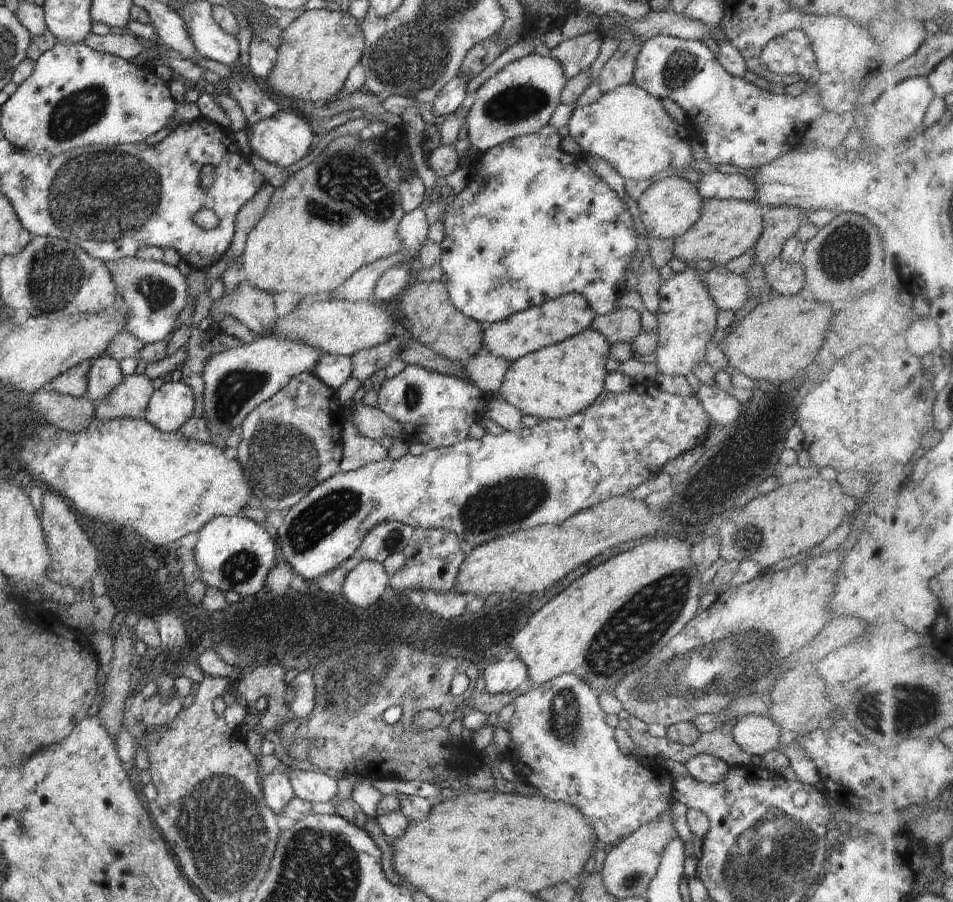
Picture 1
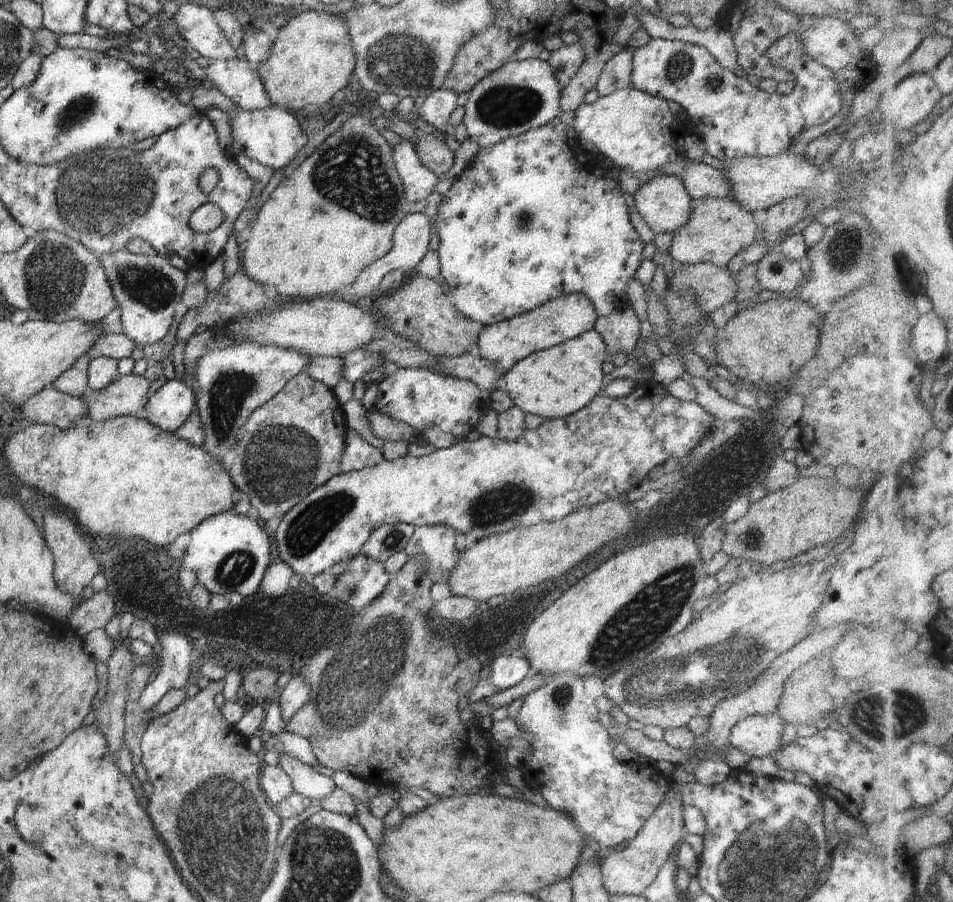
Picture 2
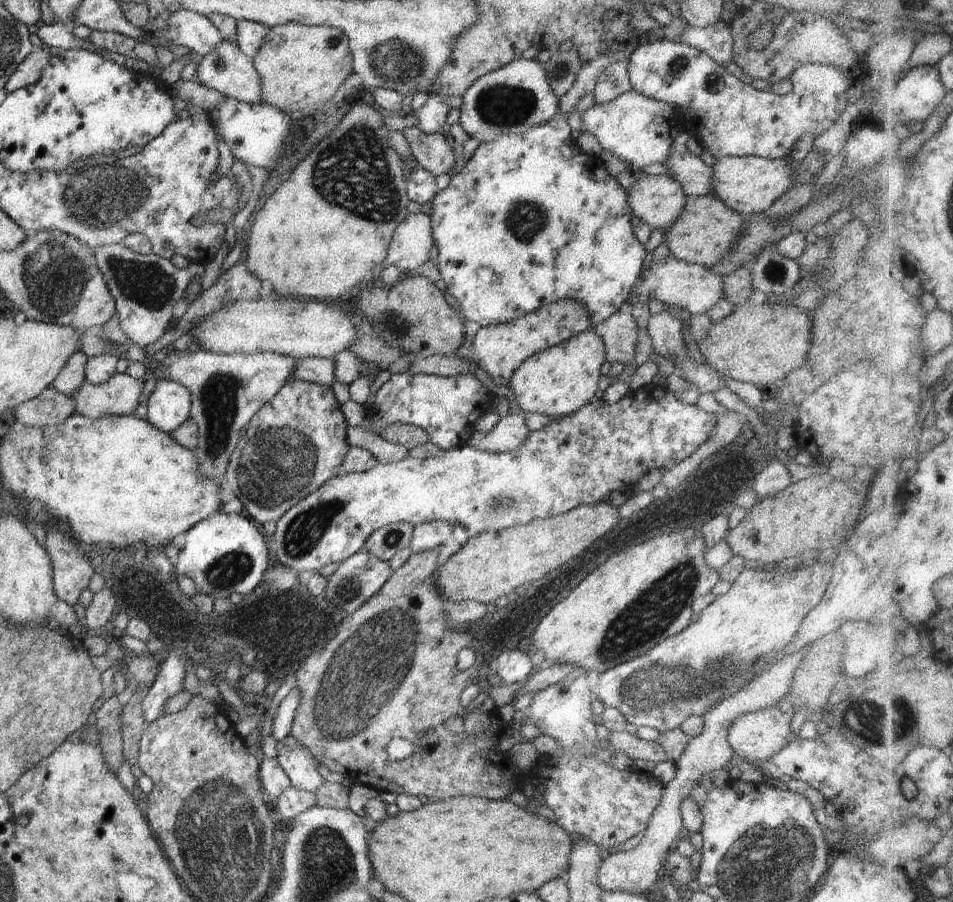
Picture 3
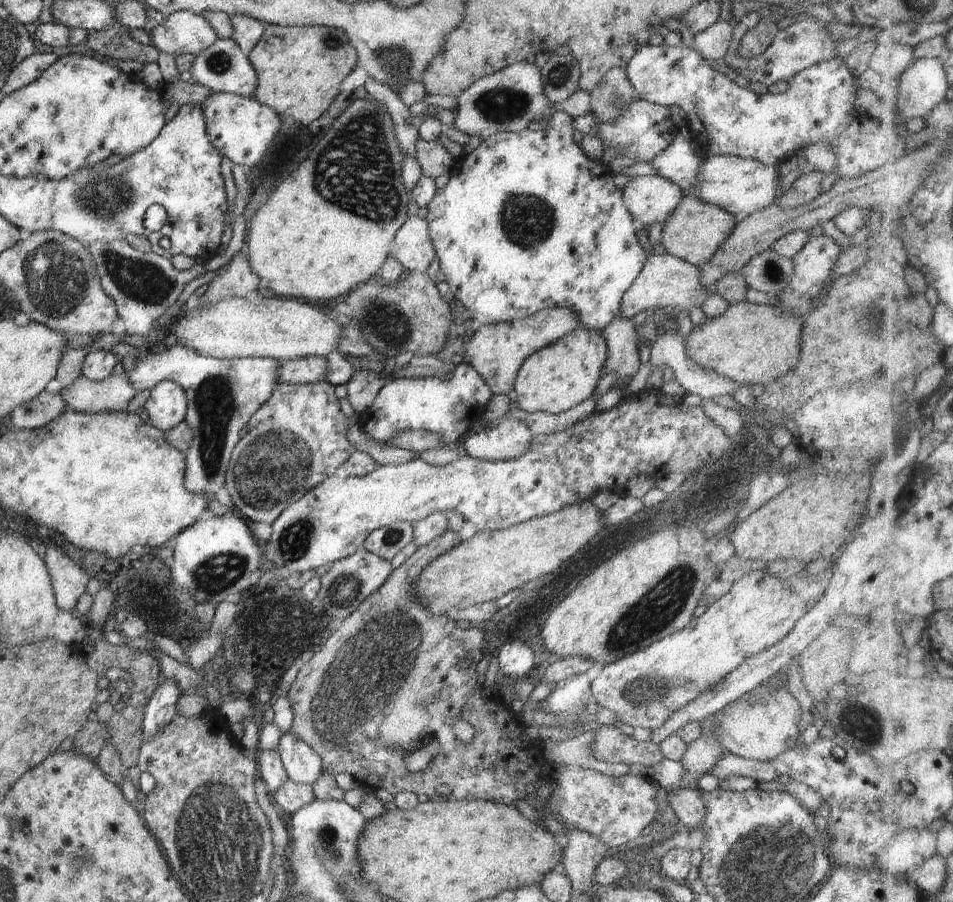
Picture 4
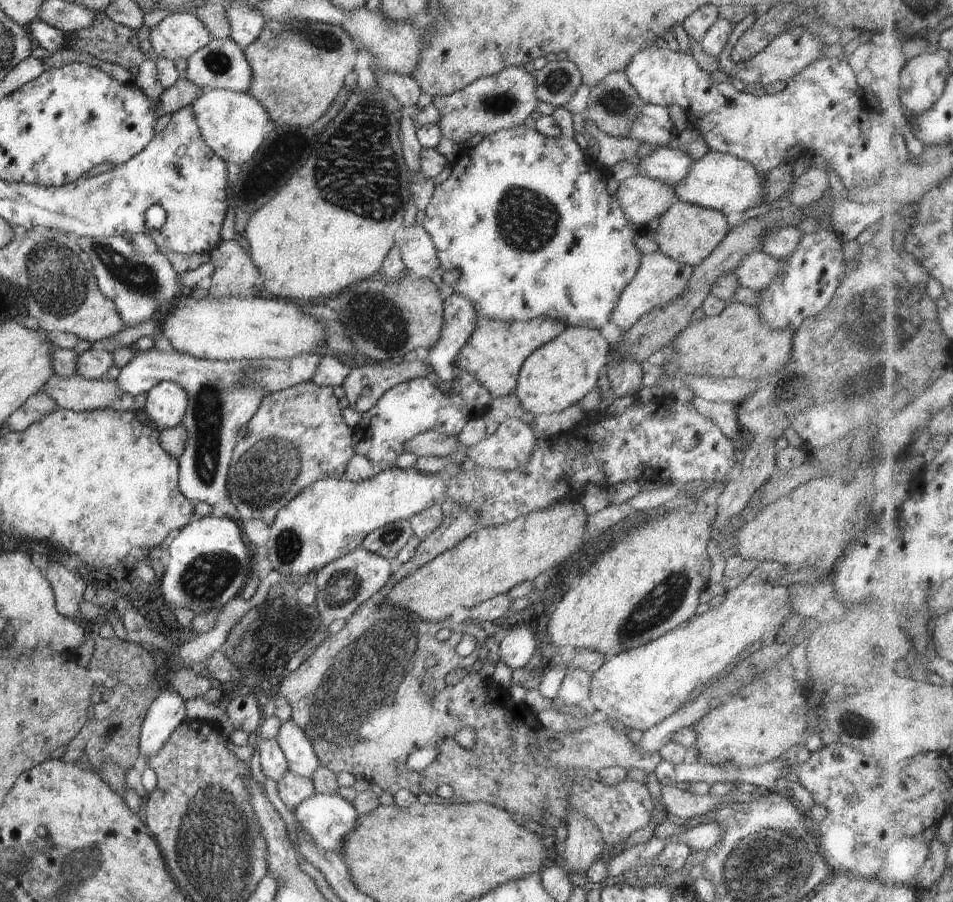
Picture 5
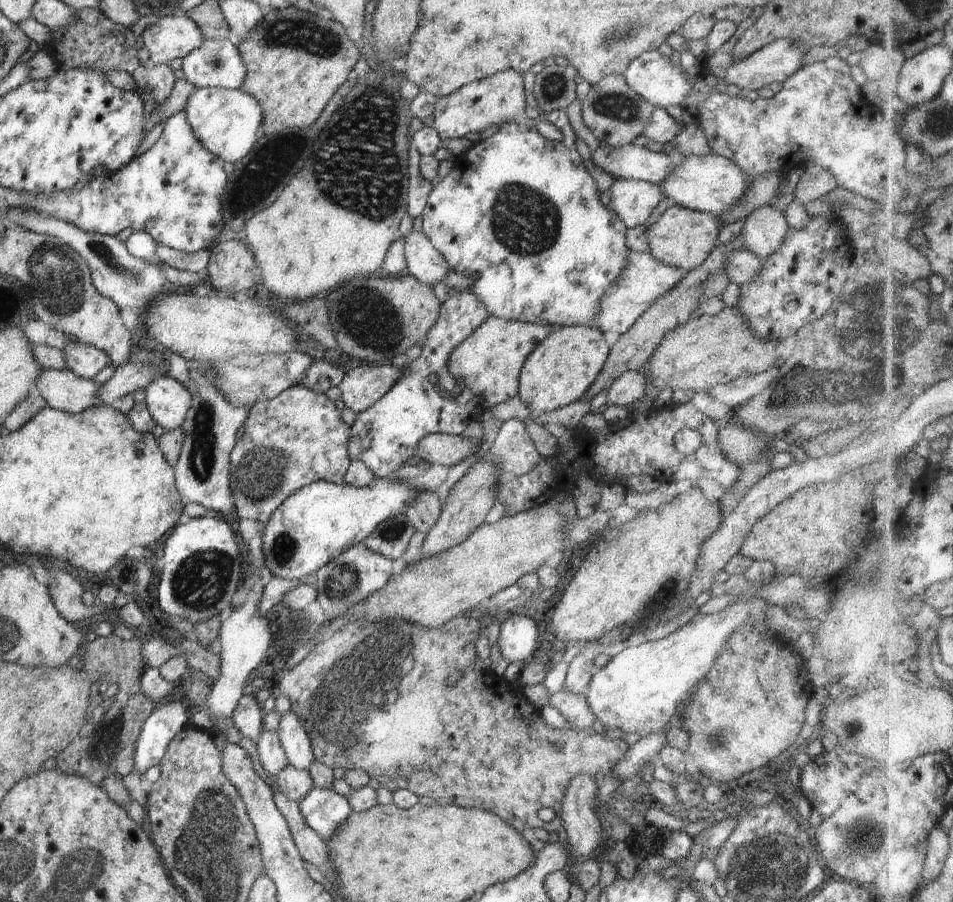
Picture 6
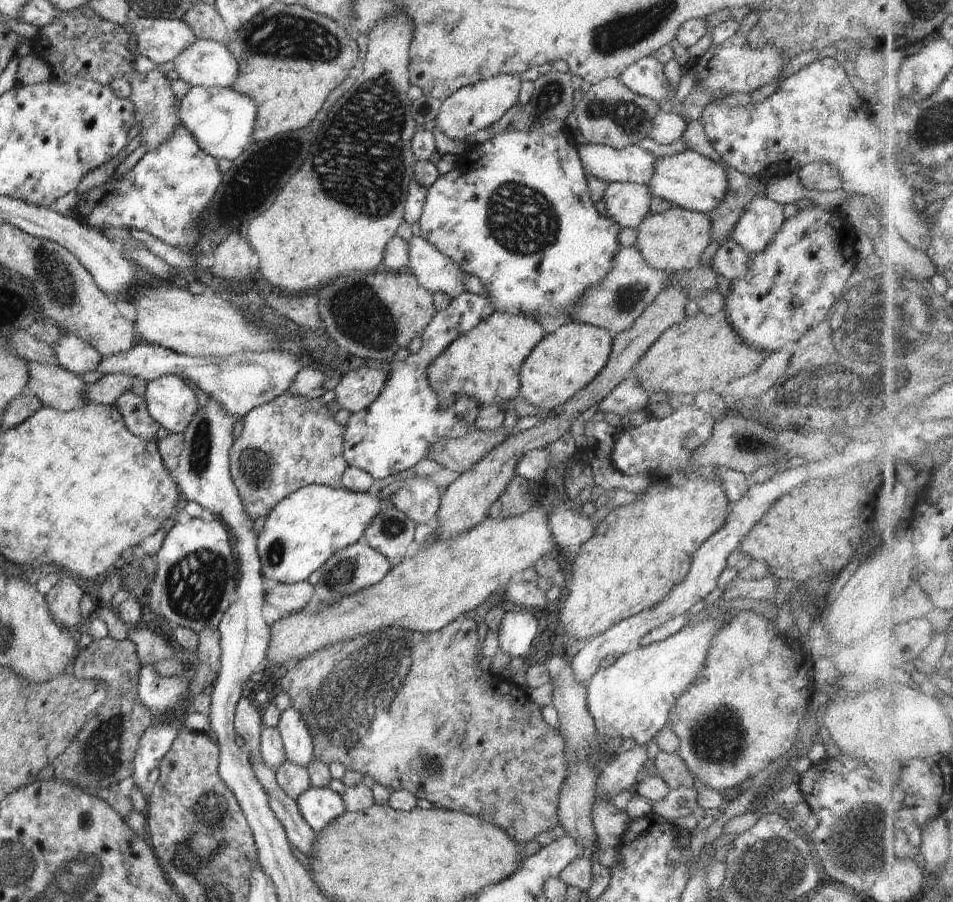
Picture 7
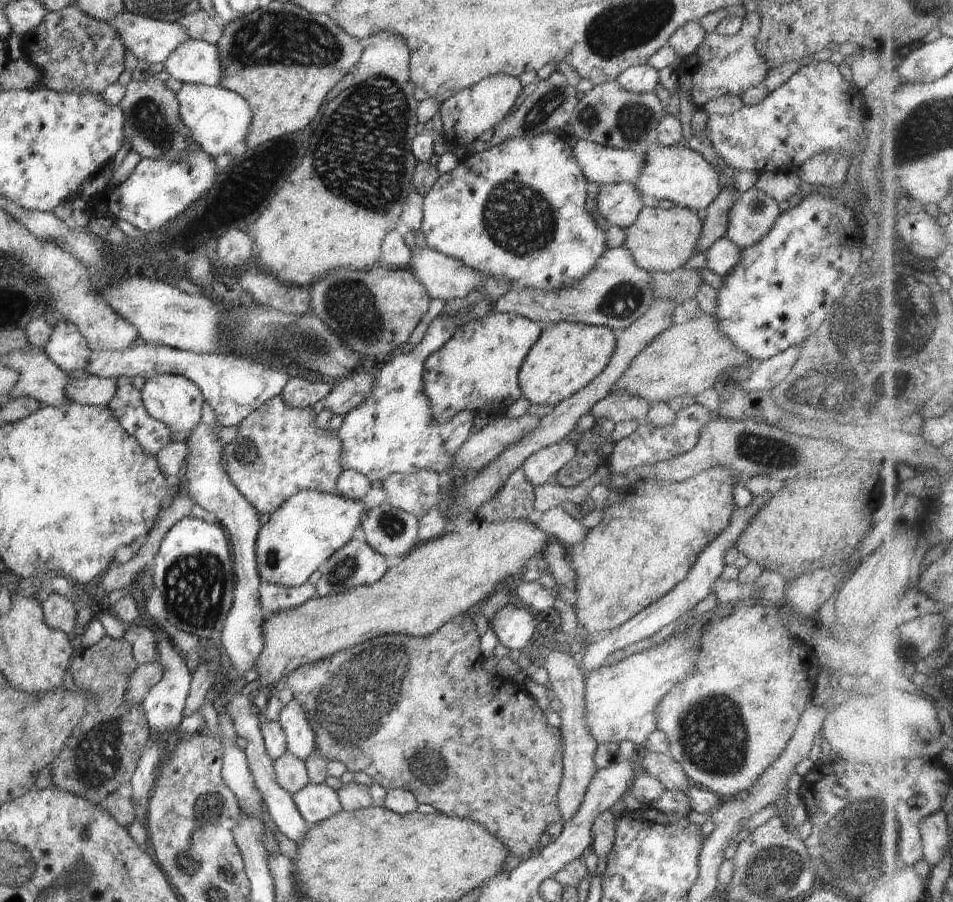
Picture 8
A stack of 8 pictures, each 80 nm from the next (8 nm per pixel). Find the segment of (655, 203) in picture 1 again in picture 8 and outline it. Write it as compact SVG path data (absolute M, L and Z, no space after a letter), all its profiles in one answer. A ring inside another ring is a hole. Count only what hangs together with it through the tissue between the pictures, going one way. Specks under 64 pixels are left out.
M628 182L600 185L598 190L598 212L608 226L622 229L632 226L645 207L642 194Z

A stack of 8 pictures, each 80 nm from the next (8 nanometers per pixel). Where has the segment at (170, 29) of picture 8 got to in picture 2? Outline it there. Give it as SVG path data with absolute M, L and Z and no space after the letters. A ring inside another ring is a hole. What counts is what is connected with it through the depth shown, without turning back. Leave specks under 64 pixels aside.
M194 3L180 5L173 16L175 32L198 54L209 59L228 60L239 51L226 40L213 17L213 12Z

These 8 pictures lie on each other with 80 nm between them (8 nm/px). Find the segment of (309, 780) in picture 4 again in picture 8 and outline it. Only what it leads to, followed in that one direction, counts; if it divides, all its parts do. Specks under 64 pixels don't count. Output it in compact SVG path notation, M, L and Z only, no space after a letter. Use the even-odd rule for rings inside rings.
M293 698L282 707L279 718L287 738L287 750L305 762L316 748L316 743L313 728L308 722L303 706Z

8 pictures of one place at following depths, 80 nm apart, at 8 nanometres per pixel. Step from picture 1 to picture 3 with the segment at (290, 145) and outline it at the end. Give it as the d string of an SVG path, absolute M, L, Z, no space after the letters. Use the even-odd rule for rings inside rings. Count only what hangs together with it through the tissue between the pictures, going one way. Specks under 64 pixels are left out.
M224 97L222 102L208 116L217 137L230 148L233 158L245 165L270 170L284 156L286 140L288 139L288 134L290 134L292 122L288 114L284 114L265 103L246 104L246 102L234 100L234 98Z

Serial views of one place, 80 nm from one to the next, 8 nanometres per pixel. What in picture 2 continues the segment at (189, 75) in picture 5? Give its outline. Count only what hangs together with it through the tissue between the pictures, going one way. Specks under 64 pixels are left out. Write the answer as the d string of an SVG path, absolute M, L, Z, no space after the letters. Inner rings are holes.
M242 54L228 60L210 59L204 81L224 93L235 105L253 111L271 107L256 66Z

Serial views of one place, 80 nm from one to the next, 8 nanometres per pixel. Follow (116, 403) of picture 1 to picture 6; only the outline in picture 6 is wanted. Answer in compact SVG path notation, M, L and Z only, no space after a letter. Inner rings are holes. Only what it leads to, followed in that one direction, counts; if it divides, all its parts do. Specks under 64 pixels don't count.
M44 369L42 374L38 374L34 392L46 400L50 409L80 413L101 403L98 390L100 390L100 384L97 385L91 380L78 377L72 370Z

